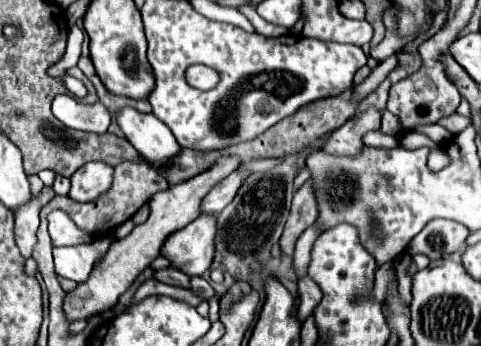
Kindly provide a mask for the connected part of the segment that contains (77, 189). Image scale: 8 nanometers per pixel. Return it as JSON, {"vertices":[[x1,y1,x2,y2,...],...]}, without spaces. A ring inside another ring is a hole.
{"vertices":[[87,162,71,176,69,198,77,202,95,202,105,194,113,180,113,168,103,162]]}

